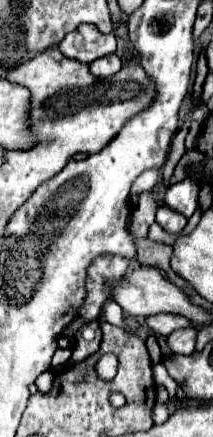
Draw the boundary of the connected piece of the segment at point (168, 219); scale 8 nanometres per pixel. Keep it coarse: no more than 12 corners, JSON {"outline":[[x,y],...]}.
{"outline":[[158,206],[156,222],[166,232],[178,234],[188,220],[180,212]]}

